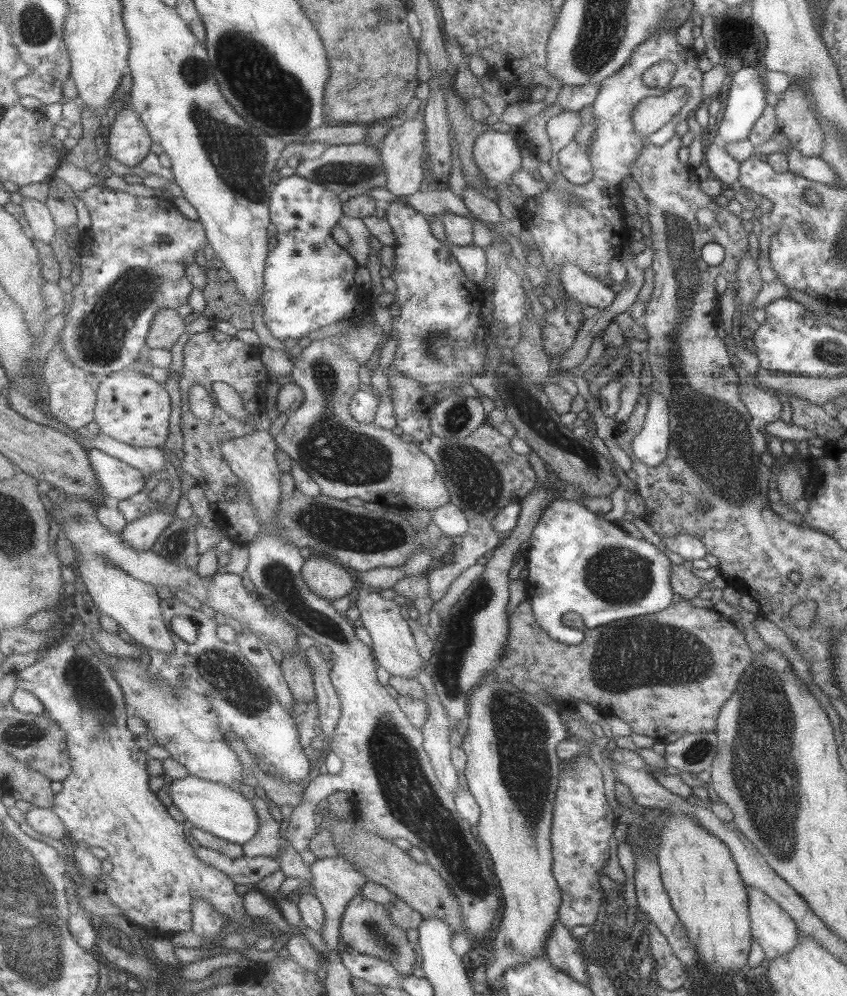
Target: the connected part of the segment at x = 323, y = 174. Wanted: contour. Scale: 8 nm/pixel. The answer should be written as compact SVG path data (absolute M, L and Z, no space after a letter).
M366 143L330 145L319 157L300 160L295 171L298 176L317 182L337 195L345 192L350 197L369 195L374 188L388 184L379 147L367 146Z

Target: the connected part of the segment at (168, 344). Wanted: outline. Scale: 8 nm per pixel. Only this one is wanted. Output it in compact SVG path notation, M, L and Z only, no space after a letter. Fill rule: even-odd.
M163 308L163 310L159 310L147 338L148 347L171 350L175 346L175 342L187 331L187 324L183 317L177 309Z

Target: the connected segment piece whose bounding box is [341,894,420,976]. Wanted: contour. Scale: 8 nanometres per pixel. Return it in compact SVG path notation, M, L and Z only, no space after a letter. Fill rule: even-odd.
M359 894L351 900L346 907L342 918L342 940L344 945L350 946L361 954L375 953L395 966L403 976L413 974L415 962L418 960L419 952L415 952L413 944L407 938L407 932L403 927L397 925L389 913L389 909L379 901L369 900Z

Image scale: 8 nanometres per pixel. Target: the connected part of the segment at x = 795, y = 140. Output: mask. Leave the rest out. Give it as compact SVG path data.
M794 83L778 95L777 102L774 106L776 117L777 132L784 134L791 147L798 150L803 156L821 157L821 144L823 144L823 132L814 112L810 110L810 102L807 99L805 91Z

